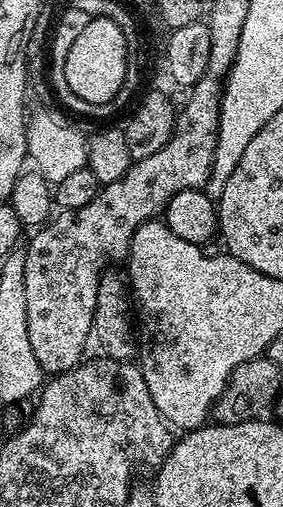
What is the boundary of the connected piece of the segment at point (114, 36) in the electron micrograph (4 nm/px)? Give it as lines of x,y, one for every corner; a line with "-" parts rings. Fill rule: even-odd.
108,17
90,18
88,25
81,30
79,37
75,37
71,50
67,52
65,76
68,86
76,96
90,102
92,106
105,105
119,93
123,85
127,55
127,43
118,25

